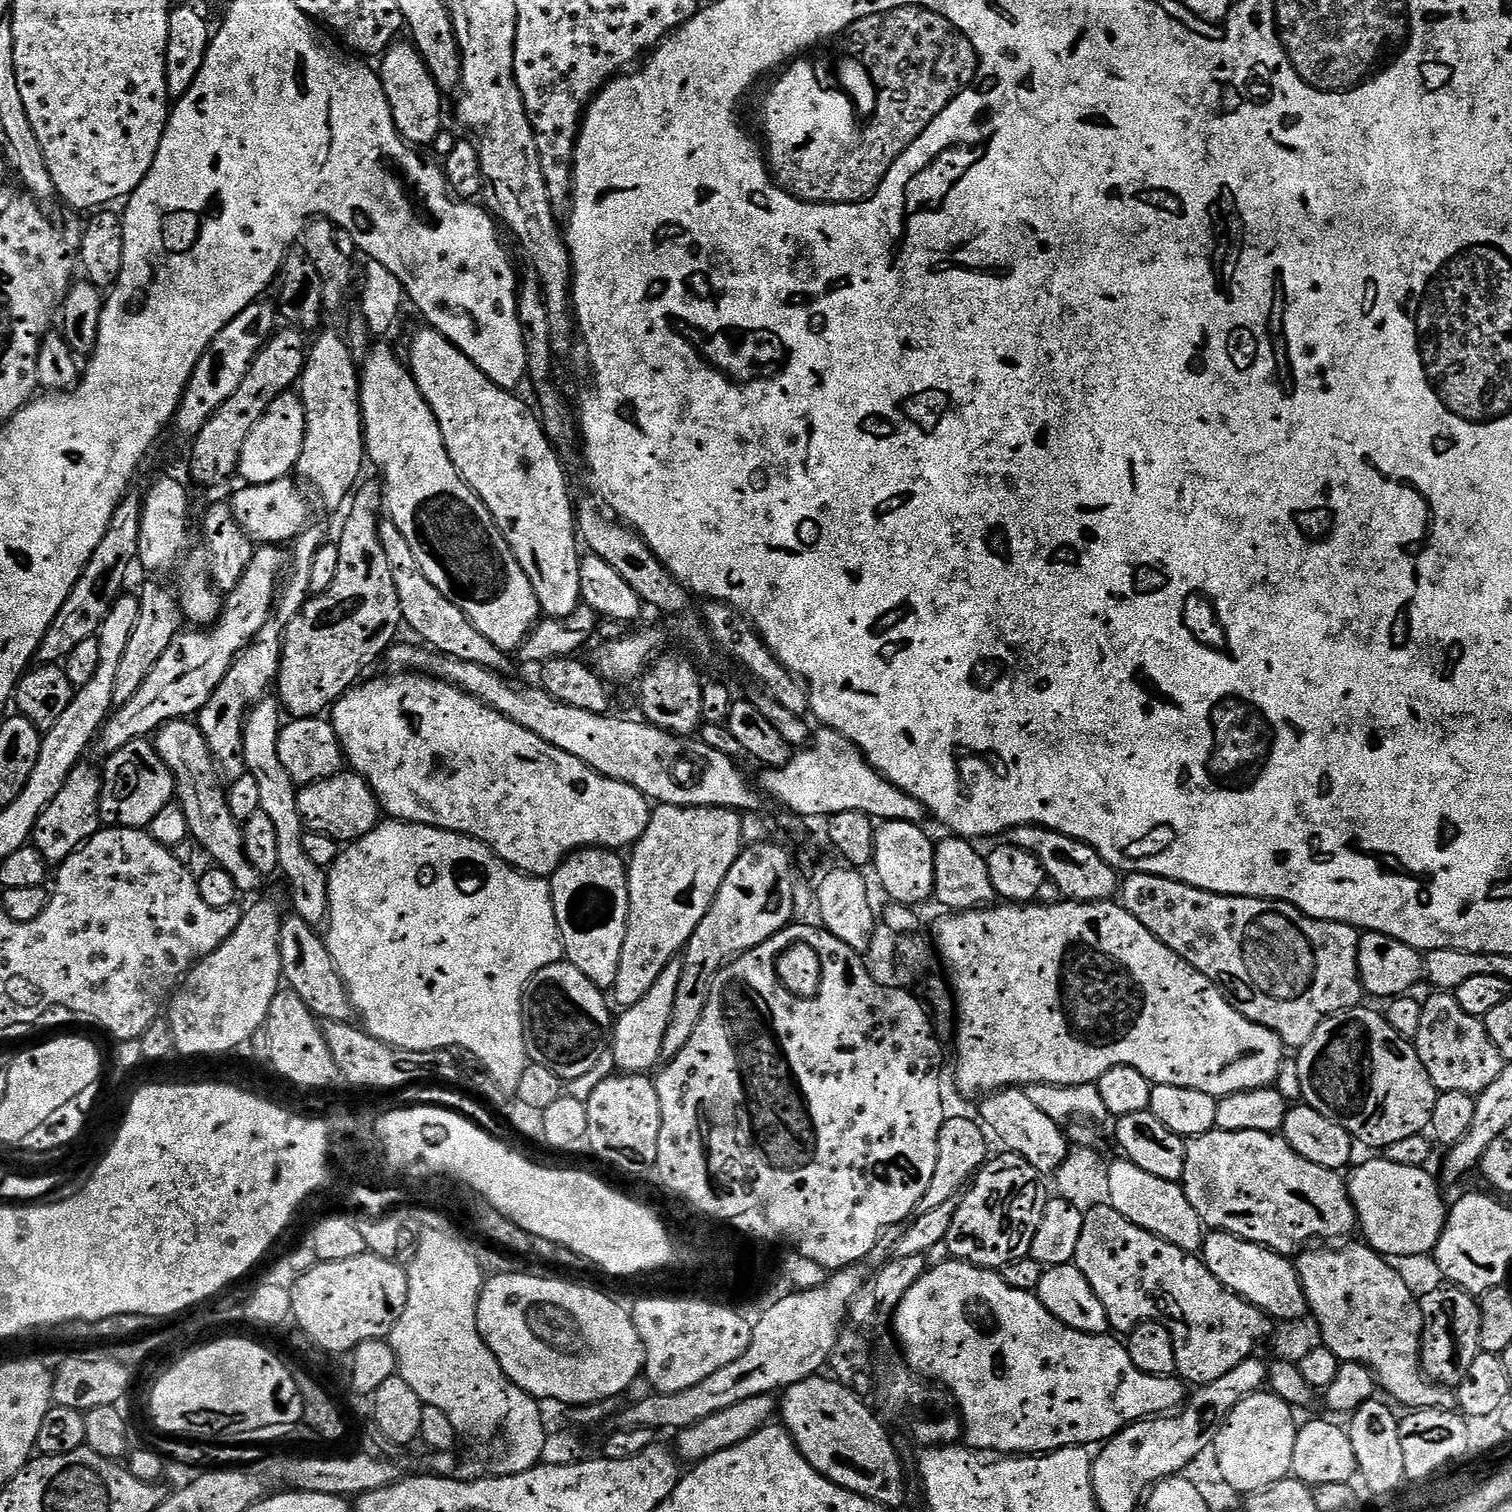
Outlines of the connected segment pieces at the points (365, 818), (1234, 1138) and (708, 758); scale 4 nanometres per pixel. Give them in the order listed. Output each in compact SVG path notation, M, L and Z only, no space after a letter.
M351 770L341 771L339 776L331 776L314 784L305 784L297 791L296 797L305 829L326 834L337 842L361 840L382 820L382 809L374 790Z
M1213 1130L1191 1137L1187 1145L1182 1187L1190 1206L1209 1229L1229 1232L1231 1236L1249 1240L1281 1254L1299 1253L1307 1245L1304 1244L1307 1240L1336 1242L1332 1240L1357 1231L1356 1211L1348 1196L1345 1177L1337 1169L1306 1162L1302 1154L1298 1154L1284 1141L1283 1135L1254 1130Z
M397 643L395 646L389 648L386 653L386 661L388 660L390 667L397 668L397 673L404 674L409 670L415 670L417 673L427 674L438 680L445 680L447 684L452 684L455 688L461 688L464 692L470 693L474 698L478 698L486 706L490 706L495 712L500 712L506 718L510 718L510 722L514 722L518 726L530 730L530 734L538 734L538 738L542 738L542 742L550 742L550 746L558 746L558 750L562 750L566 754L578 758L583 764L590 766L595 772L602 773L606 778L634 786L634 790L638 790L642 795L647 796L649 801L655 802L657 805L673 804L674 806L682 806L683 808L731 808L733 810L752 810L756 808L754 807L756 804L756 792L748 785L747 778L740 773L741 765L728 757L727 754L719 753L718 750L712 749L710 746L704 744L699 738L675 736L669 732L663 732L661 728L655 728L652 724L641 722L639 719L637 719L638 721L619 720L618 717L612 716L613 714L594 714L590 710L578 710L578 706L570 706L558 698L554 698L549 692L544 691L544 689L539 686L533 686L533 688L519 688L518 685L511 684L511 682L508 681L509 677L507 675L492 672L489 668L482 667L481 664L462 662L452 656L441 656L439 652L429 650L424 646L415 648L412 644L399 644L400 643Z

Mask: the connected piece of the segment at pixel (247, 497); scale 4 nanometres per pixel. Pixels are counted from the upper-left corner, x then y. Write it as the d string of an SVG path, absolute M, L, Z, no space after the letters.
M285 478L270 484L249 484L240 486L236 497L230 500L232 512L242 530L257 545L284 546L288 540L295 541L304 529L309 527L308 500L304 497L305 489L295 479Z

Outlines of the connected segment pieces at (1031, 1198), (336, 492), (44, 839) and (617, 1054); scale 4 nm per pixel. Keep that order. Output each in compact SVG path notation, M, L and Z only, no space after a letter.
M1005 1151L1003 1155L997 1160L989 1159L976 1172L970 1187L963 1193L964 1201L961 1199L957 1203L948 1231L950 1256L964 1261L965 1264L976 1264L979 1268L1002 1270L1006 1265L1013 1264L1015 1260L1025 1259L1032 1251L1034 1234L1038 1234L1038 1226L1042 1222L1044 1213L1046 1195L1044 1196L1043 1190L1040 1189L1041 1173L1037 1172L1034 1166L1030 1166L1026 1158L1018 1154Z
M323 332L315 337L316 345L313 348L311 345L307 349L304 371L301 372L298 381L298 395L306 414L306 430L302 442L302 454L298 458L294 472L305 485L313 484L324 495L326 503L340 504L344 499L345 503L353 489L361 483L360 471L364 468L364 460L366 464L364 415L360 413L362 376L358 371L357 357L353 356L347 339L341 333L339 336L336 332Z
M81 762L66 778L66 786L58 792L58 798L50 804L42 813L32 832L31 843L47 860L49 865L63 865L68 857L77 848L87 844L95 832L101 831L102 821L100 819L100 789L102 787L102 776L88 765Z
M681 959L670 961L657 982L651 986L642 999L634 1006L623 1009L612 1028L614 1043L611 1050L614 1054L616 1068L629 1075L646 1074L661 1061L662 1041L669 1029L670 1018L673 1017L674 1001L677 997L678 984L682 978L684 963Z

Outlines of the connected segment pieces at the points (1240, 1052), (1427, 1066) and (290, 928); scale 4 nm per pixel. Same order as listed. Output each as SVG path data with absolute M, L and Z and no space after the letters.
M1067 898L1058 904L1000 902L995 906L973 908L971 912L948 914L936 928L934 948L938 956L944 959L944 964L952 975L950 992L958 1005L954 1031L956 1084L968 1096L979 1097L981 1094L999 1092L1005 1088L1032 1084L1052 1084L1058 1087L1096 1084L1102 1078L1102 1074L1118 1066L1126 1066L1138 1070L1138 1074L1142 1074L1153 1085L1182 1086L1190 1090L1202 1090L1202 1094L1219 1098L1235 1092L1275 1085L1279 1066L1286 1057L1286 1045L1274 1032L1245 1018L1210 978L1194 970L1194 966L1187 964L1181 956L1171 952L1162 942L1158 942L1158 938L1154 938L1154 934L1150 934L1150 930L1146 930L1146 926L1142 926L1142 922L1138 922L1138 918L1127 912L1120 902L1099 900L1080 904L1077 900Z
M1436 990L1431 994L1433 996L1422 1003L1422 1023L1418 1026L1418 1034L1414 1041L1418 1058L1426 1074L1430 1074L1430 1082L1437 1093L1457 1092L1477 1097L1486 1090L1486 1086L1490 1086L1490 1082L1494 1082L1494 1078L1498 1078L1498 1074L1502 1074L1506 1063L1504 1055L1498 1050L1498 1046L1494 1046L1483 1019L1466 1014L1466 1010L1458 1006L1453 993Z
M289 915L280 925L280 970L287 987L306 1002L308 1009L321 1021L339 1020L348 1022L353 1019L352 999L348 996L348 987L344 984L334 958L330 958L325 937L315 928L311 928L302 918Z

